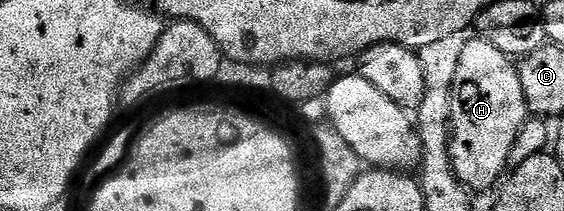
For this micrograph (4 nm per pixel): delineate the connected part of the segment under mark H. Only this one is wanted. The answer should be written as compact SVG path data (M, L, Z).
M479 38L465 39L452 91L450 140L452 168L465 188L473 193L484 192L501 183L510 168L515 139L529 119L517 61L498 50L498 46L490 46L490 42Z

